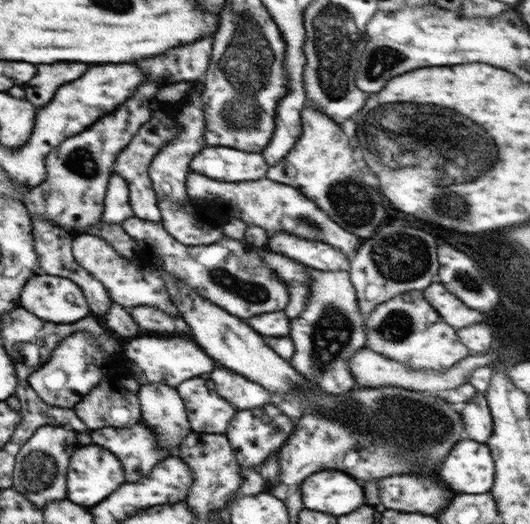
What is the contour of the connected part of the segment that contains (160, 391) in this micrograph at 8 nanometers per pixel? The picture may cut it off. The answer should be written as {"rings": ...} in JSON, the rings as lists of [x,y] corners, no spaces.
{"rings":[[[144,384],[137,393],[140,403],[140,421],[146,423],[150,429],[154,429],[158,445],[164,449],[174,450],[176,452],[182,439],[190,434],[191,426],[184,408],[184,399],[180,397],[176,387],[167,386],[166,384]]]}

